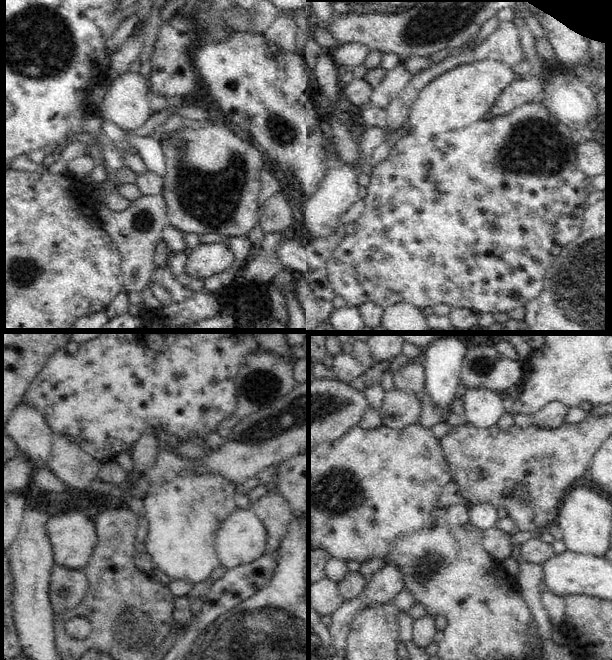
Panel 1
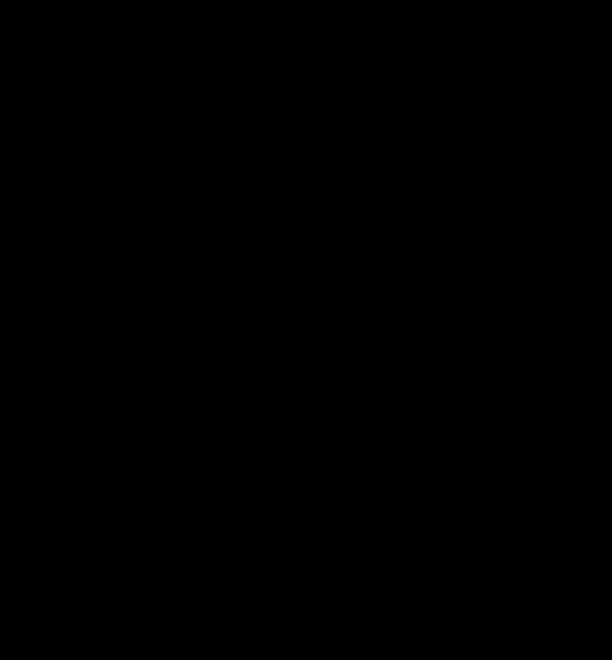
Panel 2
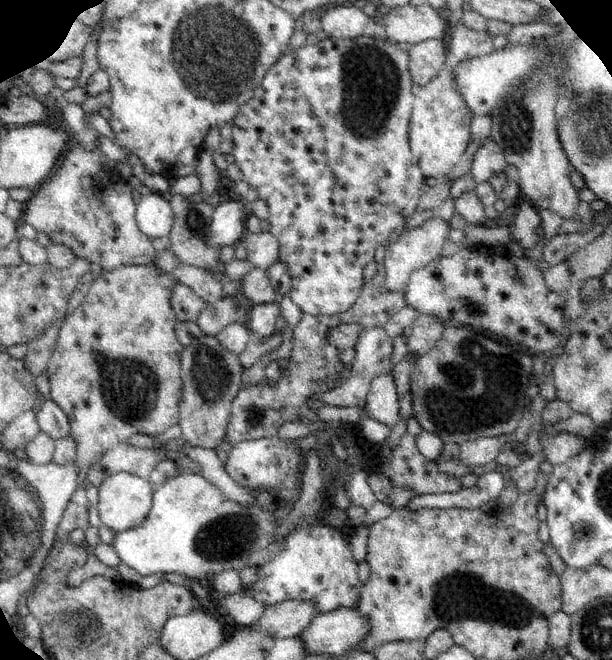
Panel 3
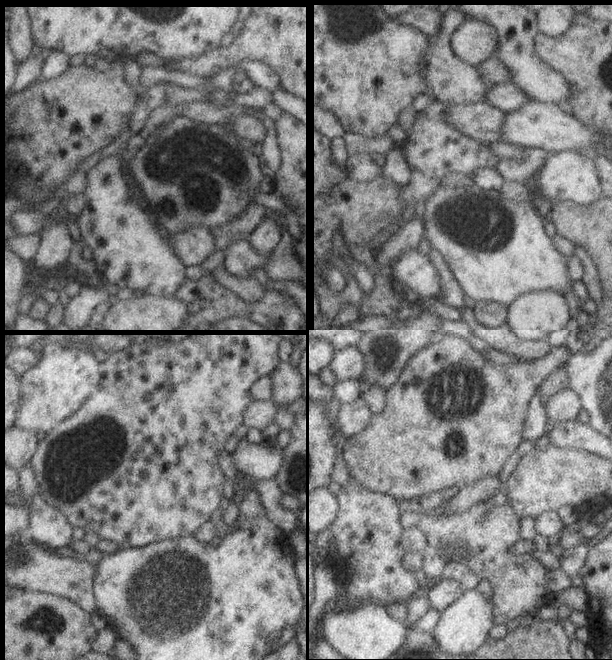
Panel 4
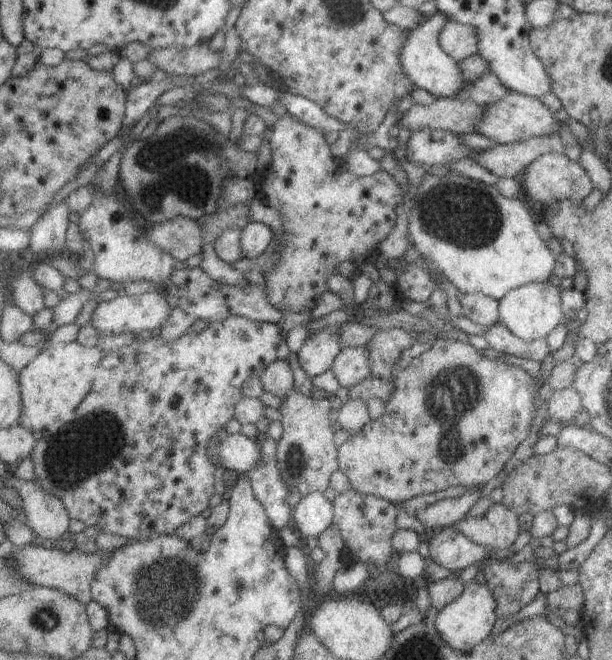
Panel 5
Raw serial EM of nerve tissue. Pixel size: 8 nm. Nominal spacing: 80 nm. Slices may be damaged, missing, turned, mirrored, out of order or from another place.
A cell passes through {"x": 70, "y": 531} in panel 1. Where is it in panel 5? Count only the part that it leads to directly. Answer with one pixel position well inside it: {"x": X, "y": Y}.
{"x": 552, "y": 177}

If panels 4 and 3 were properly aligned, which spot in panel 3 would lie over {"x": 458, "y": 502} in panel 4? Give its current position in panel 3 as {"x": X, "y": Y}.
{"x": 54, "y": 311}

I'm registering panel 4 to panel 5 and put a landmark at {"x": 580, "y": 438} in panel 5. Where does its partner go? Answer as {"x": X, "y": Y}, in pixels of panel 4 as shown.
{"x": 582, "y": 436}

